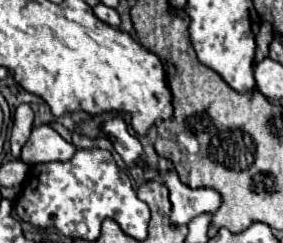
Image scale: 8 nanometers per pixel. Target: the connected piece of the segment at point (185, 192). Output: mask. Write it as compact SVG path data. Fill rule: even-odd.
M160 171L160 177L170 191L170 201L172 201L170 221L174 225L184 225L200 213L214 213L222 203L222 197L218 195L218 191L192 189L178 179L176 171Z

